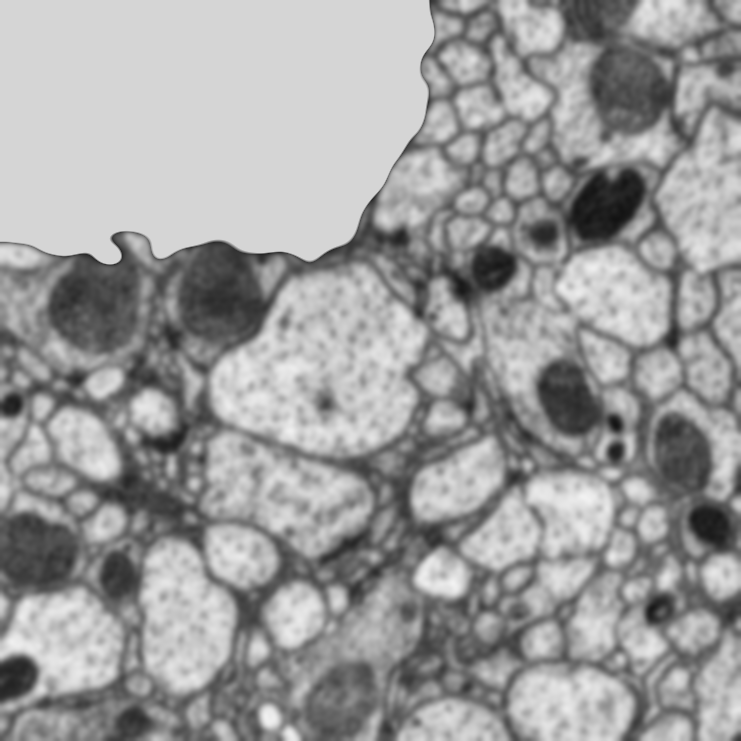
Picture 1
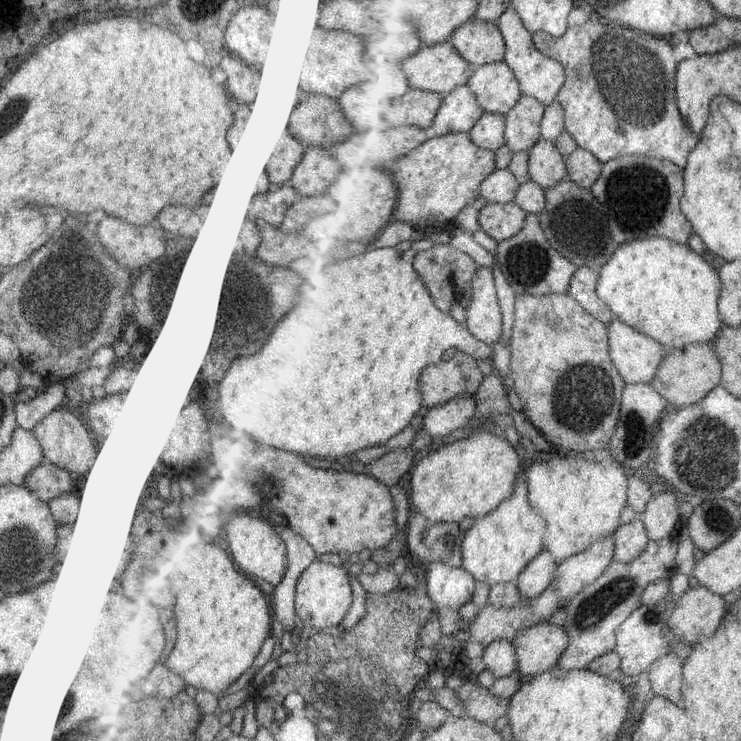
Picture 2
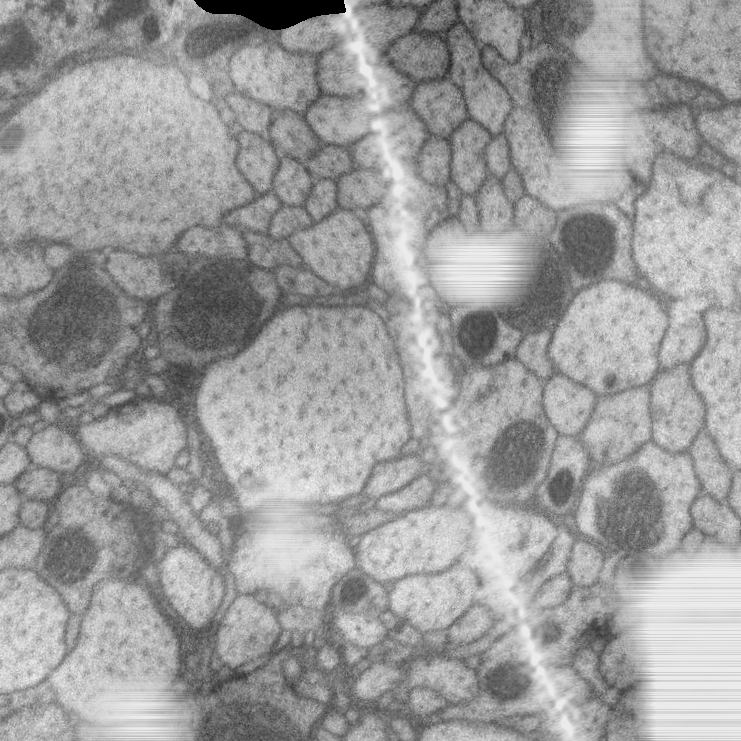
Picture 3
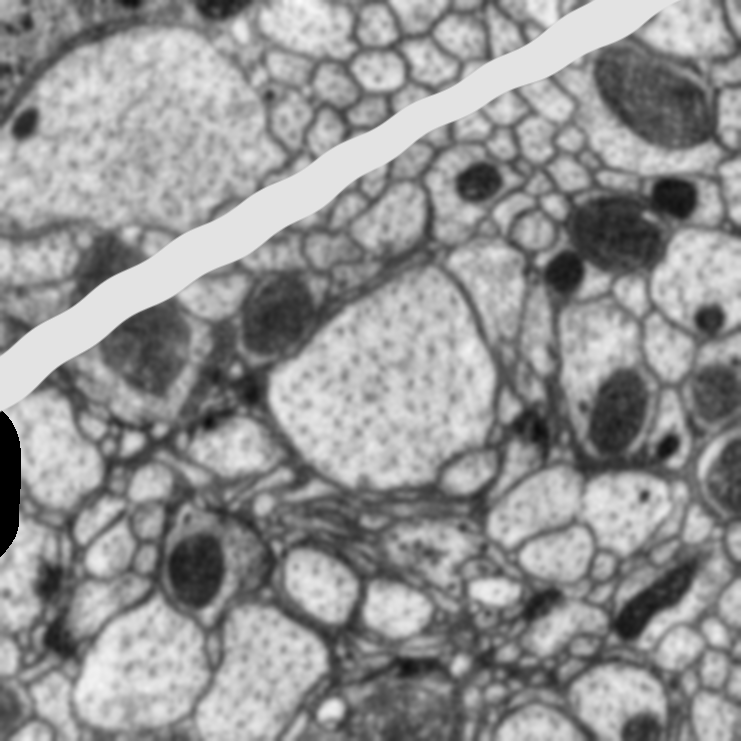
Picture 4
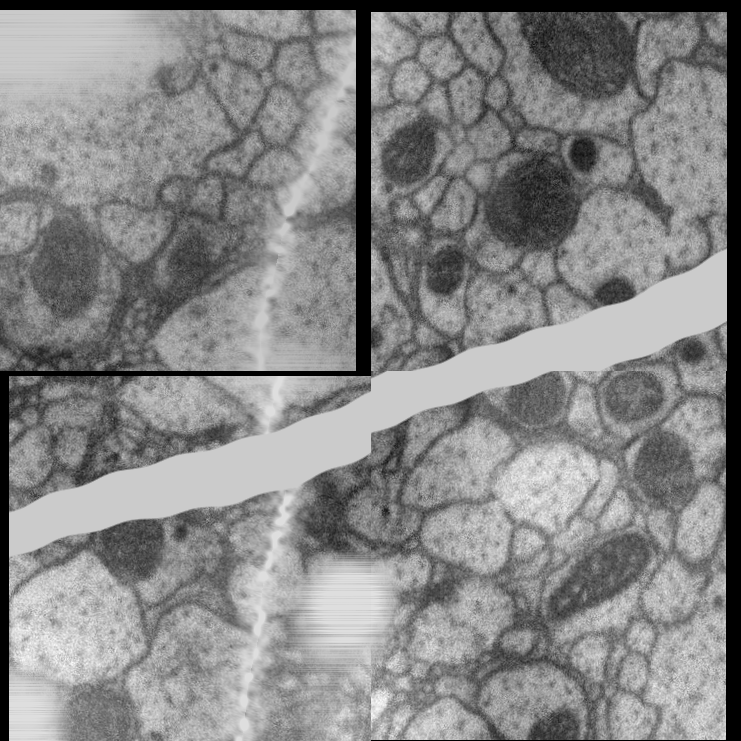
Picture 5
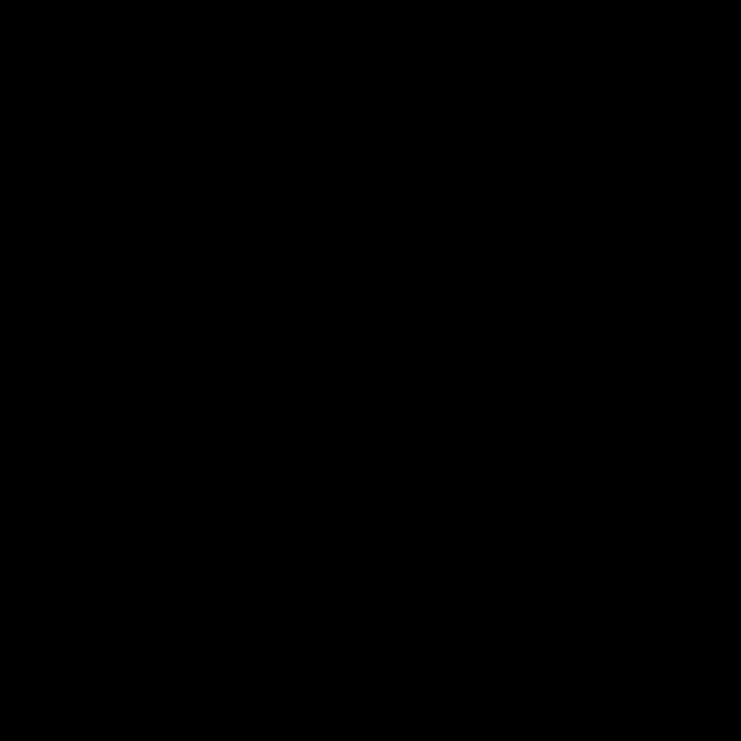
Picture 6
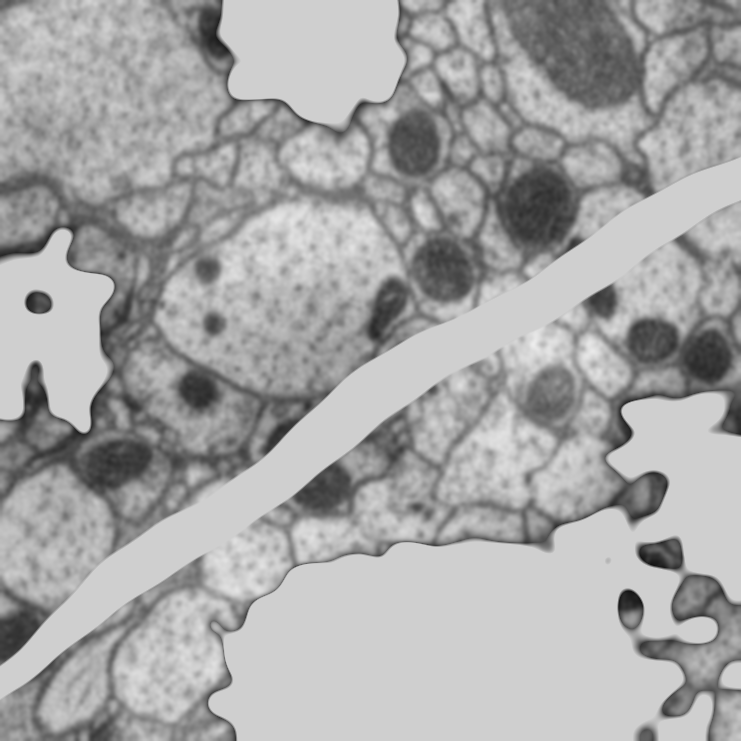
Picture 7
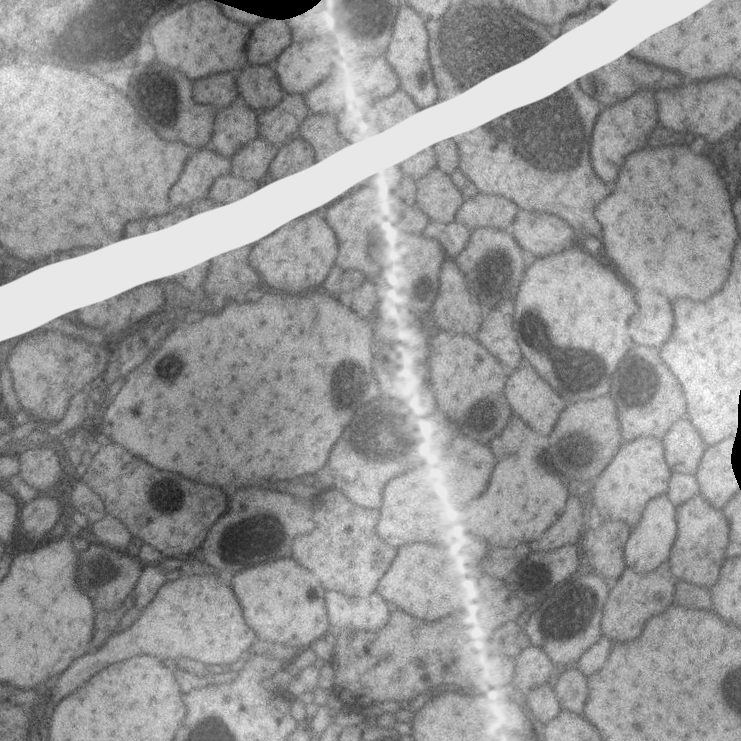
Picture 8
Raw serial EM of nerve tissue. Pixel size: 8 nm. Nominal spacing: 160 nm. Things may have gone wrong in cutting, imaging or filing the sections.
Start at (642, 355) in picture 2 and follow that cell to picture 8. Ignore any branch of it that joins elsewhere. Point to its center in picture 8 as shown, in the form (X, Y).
(531, 398)

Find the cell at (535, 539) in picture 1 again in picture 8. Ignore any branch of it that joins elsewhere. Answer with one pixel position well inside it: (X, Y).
(427, 583)

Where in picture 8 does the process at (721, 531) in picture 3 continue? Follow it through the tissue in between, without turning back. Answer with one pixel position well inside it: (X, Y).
(722, 469)

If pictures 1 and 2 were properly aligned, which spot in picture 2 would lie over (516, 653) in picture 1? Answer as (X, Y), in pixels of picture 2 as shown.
(526, 675)

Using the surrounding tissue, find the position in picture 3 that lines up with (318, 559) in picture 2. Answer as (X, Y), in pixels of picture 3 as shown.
(247, 608)

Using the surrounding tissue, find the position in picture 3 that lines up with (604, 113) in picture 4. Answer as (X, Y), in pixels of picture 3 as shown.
(527, 116)

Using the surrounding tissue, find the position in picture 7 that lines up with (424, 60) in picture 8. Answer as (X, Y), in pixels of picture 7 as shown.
(484, 14)

